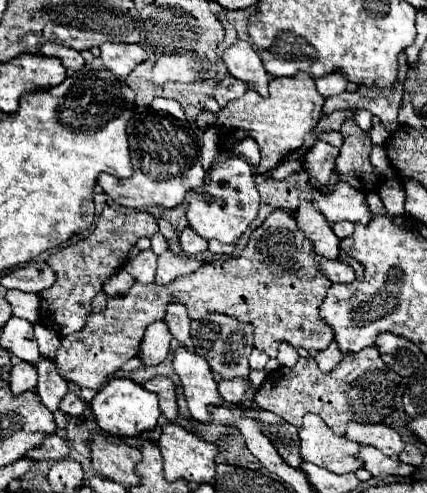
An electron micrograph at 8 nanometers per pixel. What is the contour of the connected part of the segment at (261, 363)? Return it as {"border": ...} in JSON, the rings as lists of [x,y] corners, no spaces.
{"border":[[[252,349],[252,353],[250,353],[250,369],[264,369],[268,359],[270,357],[266,353],[262,353],[260,349]]]}

